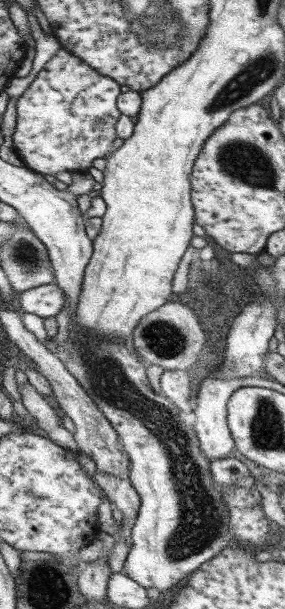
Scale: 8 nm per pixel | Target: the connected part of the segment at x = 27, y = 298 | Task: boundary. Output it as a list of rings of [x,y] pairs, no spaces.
[[[48,283],[16,293],[16,301],[16,308],[21,313],[48,318],[60,312],[64,304],[64,293],[59,286]]]

